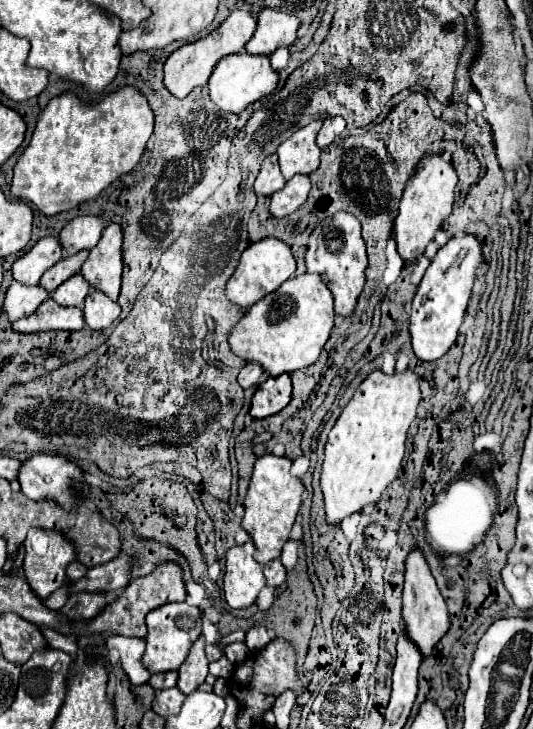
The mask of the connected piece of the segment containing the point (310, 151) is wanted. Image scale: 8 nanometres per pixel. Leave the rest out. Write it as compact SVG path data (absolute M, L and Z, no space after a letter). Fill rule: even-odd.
M311 122L277 148L279 166L285 180L293 178L295 174L311 174L319 166L321 150L315 144L319 128L321 122Z

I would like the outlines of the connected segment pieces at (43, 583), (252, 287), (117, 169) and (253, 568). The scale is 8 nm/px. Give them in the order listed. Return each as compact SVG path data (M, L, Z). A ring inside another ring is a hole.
M31 528L25 538L25 578L41 600L65 582L65 568L75 560L73 544L59 532Z
M267 236L259 242L253 242L245 248L245 252L241 254L239 266L235 270L235 274L229 278L227 282L227 296L239 304L241 308L251 308L255 302L259 302L263 296L275 292L285 280L289 280L295 274L295 258L291 254L291 248L281 242L279 238Z
M123 86L97 104L81 104L73 92L51 98L37 120L29 146L15 164L11 196L35 204L45 216L93 200L113 180L137 166L153 134L153 122L149 102L135 86Z
M245 542L225 552L223 594L231 608L247 608L255 602L257 594L265 586L263 566L255 562L255 546Z

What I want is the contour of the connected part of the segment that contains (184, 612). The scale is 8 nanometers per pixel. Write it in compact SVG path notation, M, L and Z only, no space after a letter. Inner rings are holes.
M171 602L147 614L147 650L143 656L143 664L151 674L177 670L189 654L193 642L201 636L201 610L197 606L189 606L185 602Z

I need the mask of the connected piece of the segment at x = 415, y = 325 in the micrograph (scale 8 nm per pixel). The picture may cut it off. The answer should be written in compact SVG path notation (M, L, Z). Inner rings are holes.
M463 234L459 238L451 238L443 248L437 250L435 258L431 260L417 294L411 306L411 346L415 356L421 362L439 360L457 340L459 326L463 322L467 302L471 296L475 270L483 262L481 258L481 244L473 234Z

